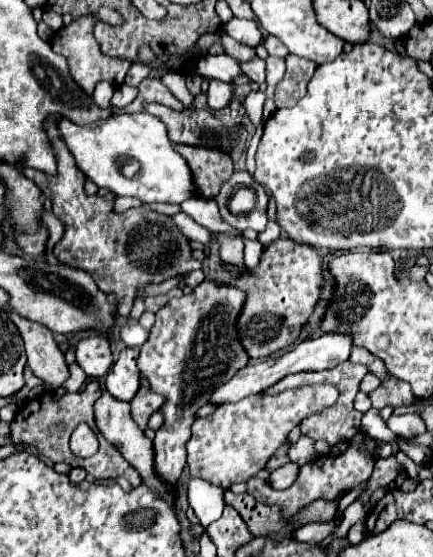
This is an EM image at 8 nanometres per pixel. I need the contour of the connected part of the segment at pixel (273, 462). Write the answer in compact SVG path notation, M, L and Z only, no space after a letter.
M285 443L285 445L281 445L277 451L275 451L275 455L267 461L267 465L265 465L265 469L269 469L269 471L275 471L277 467L281 467L281 465L285 465L285 463L289 463L289 457L287 457L287 451L289 451L289 443Z

